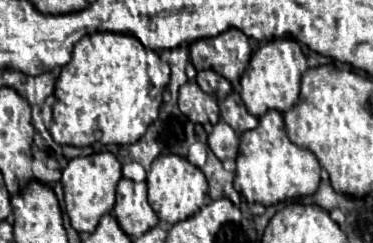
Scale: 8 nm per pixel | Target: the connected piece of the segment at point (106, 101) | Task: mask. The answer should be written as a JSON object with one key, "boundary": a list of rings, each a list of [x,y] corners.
{"boundary":[[[95,32],[81,38],[73,48],[71,62],[63,66],[59,80],[55,83],[53,122],[49,127],[53,140],[59,144],[75,147],[91,146],[93,142],[135,144],[145,134],[149,124],[153,124],[158,118],[161,96],[169,84],[169,74],[171,74],[169,64],[163,62],[157,52],[145,50],[135,36],[115,32]]]}

